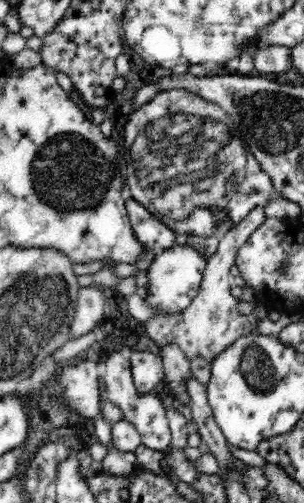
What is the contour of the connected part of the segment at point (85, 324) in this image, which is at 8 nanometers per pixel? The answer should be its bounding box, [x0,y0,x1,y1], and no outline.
[67,287,104,340]

